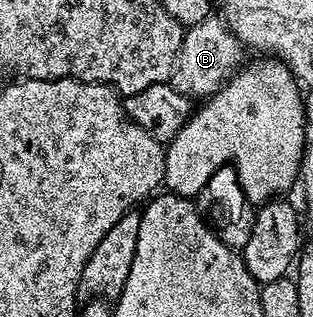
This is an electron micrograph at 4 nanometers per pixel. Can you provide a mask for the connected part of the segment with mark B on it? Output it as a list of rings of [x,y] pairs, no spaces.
[[[209,18],[191,25],[182,38],[182,50],[172,67],[171,83],[178,94],[189,98],[207,98],[218,91],[232,73],[241,67],[240,51],[242,45],[238,37],[220,18]]]

